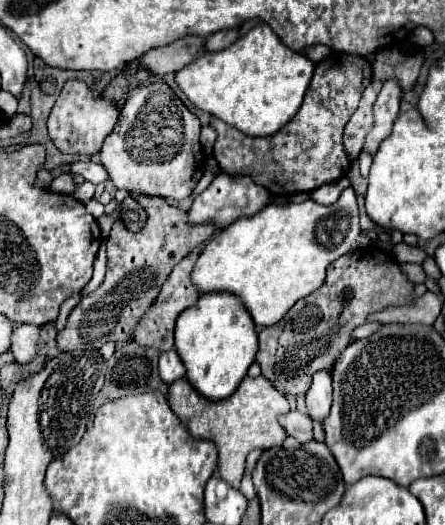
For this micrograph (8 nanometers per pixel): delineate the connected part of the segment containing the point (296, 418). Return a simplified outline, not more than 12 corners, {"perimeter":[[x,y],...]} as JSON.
{"perimeter":[[297,409],[279,417],[287,435],[305,443],[313,437],[311,417]]}

